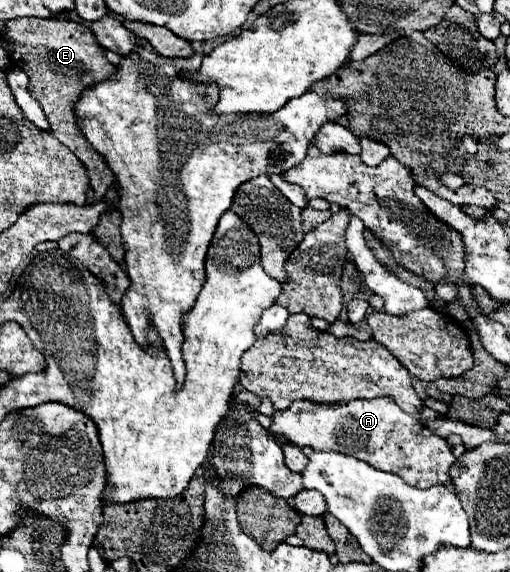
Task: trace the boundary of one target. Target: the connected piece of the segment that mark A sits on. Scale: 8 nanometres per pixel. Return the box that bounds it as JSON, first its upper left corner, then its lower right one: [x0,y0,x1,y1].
[272,397,456,489]

